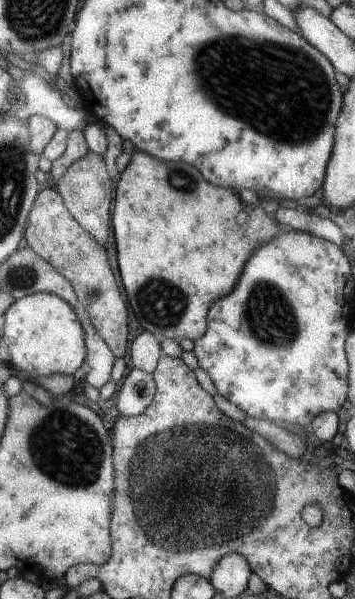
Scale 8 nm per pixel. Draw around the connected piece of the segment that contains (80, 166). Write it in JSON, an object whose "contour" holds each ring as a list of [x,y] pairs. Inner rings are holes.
{"contour":[[[90,150],[89,155],[85,155],[85,159],[75,161],[63,173],[63,177],[59,179],[59,189],[57,189],[74,219],[103,249],[109,236],[109,219],[111,219],[109,207],[114,199],[114,191],[113,181],[105,169],[104,158],[99,153],[93,153]]]}

